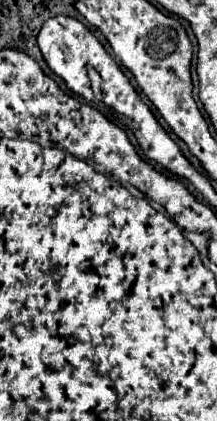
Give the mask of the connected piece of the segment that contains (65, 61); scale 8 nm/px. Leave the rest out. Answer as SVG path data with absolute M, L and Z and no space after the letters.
M55 16L49 18L43 28L37 34L37 44L41 48L41 54L47 62L47 66L65 80L65 84L79 94L81 98L85 98L87 102L93 102L93 90L87 78L87 64L91 64L91 60L111 60L107 50L103 48L103 44L93 36L93 32L83 26L77 18L69 18L69 16Z

